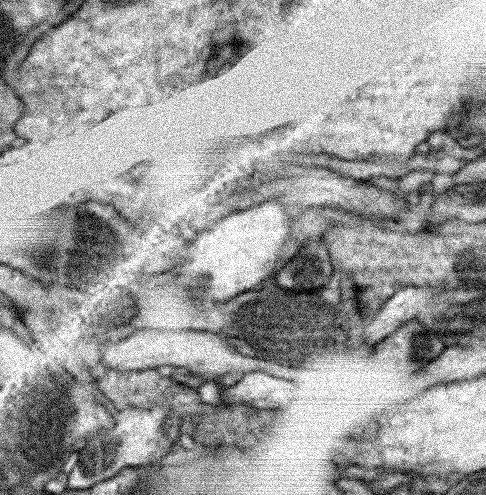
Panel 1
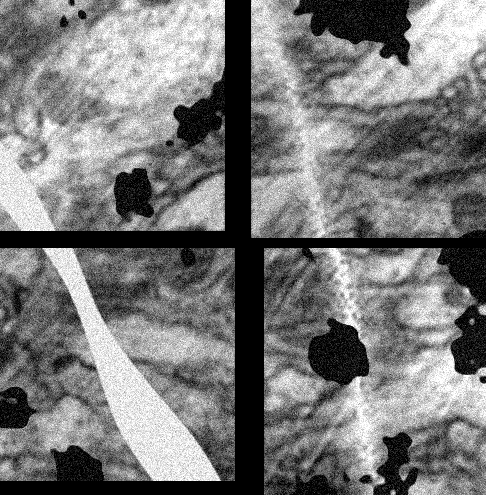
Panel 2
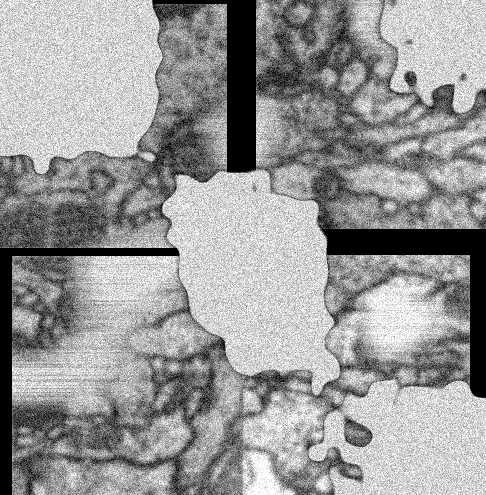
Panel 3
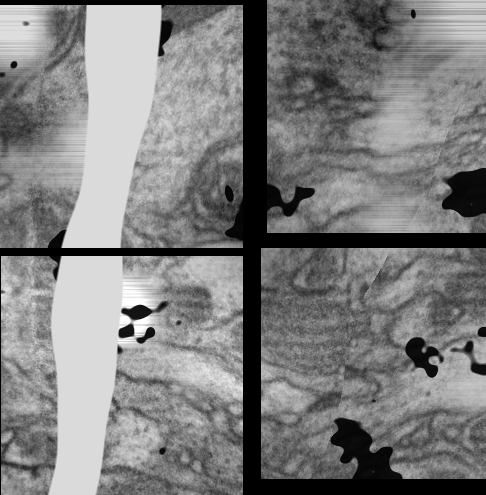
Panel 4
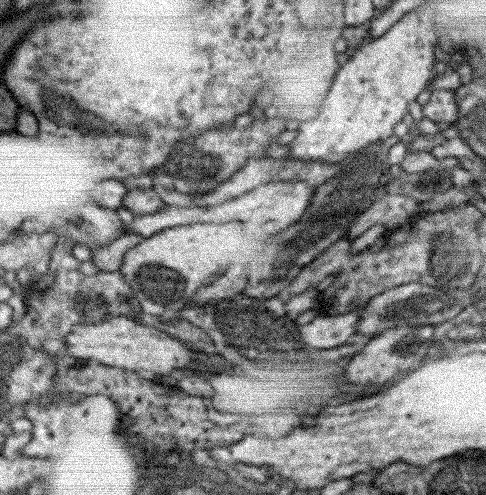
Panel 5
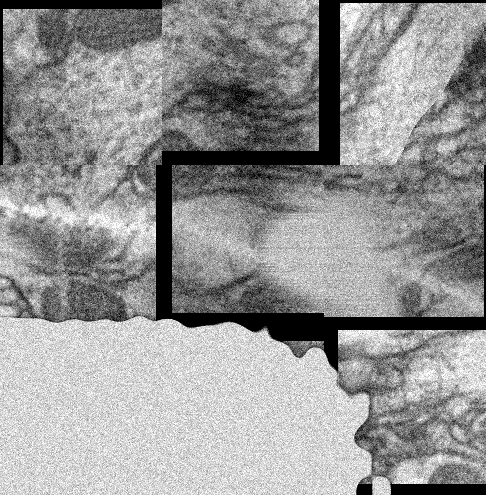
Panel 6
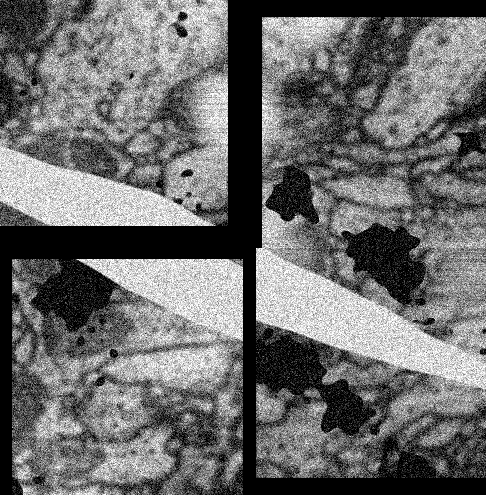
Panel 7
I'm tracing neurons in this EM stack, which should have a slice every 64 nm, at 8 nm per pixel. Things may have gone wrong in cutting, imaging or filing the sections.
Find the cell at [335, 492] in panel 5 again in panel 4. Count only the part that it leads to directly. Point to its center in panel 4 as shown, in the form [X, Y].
[402, 430]

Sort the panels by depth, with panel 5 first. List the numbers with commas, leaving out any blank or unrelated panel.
5, 2, 4, 1, 6, 7, 3

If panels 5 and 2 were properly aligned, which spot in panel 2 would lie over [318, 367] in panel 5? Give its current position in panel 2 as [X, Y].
[375, 306]

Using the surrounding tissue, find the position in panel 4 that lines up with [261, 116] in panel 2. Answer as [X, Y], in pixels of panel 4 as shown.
[234, 166]

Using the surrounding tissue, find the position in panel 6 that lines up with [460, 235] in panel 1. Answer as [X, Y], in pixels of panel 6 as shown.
[438, 194]

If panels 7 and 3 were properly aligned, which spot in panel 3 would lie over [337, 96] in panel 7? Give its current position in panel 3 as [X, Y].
[311, 85]

